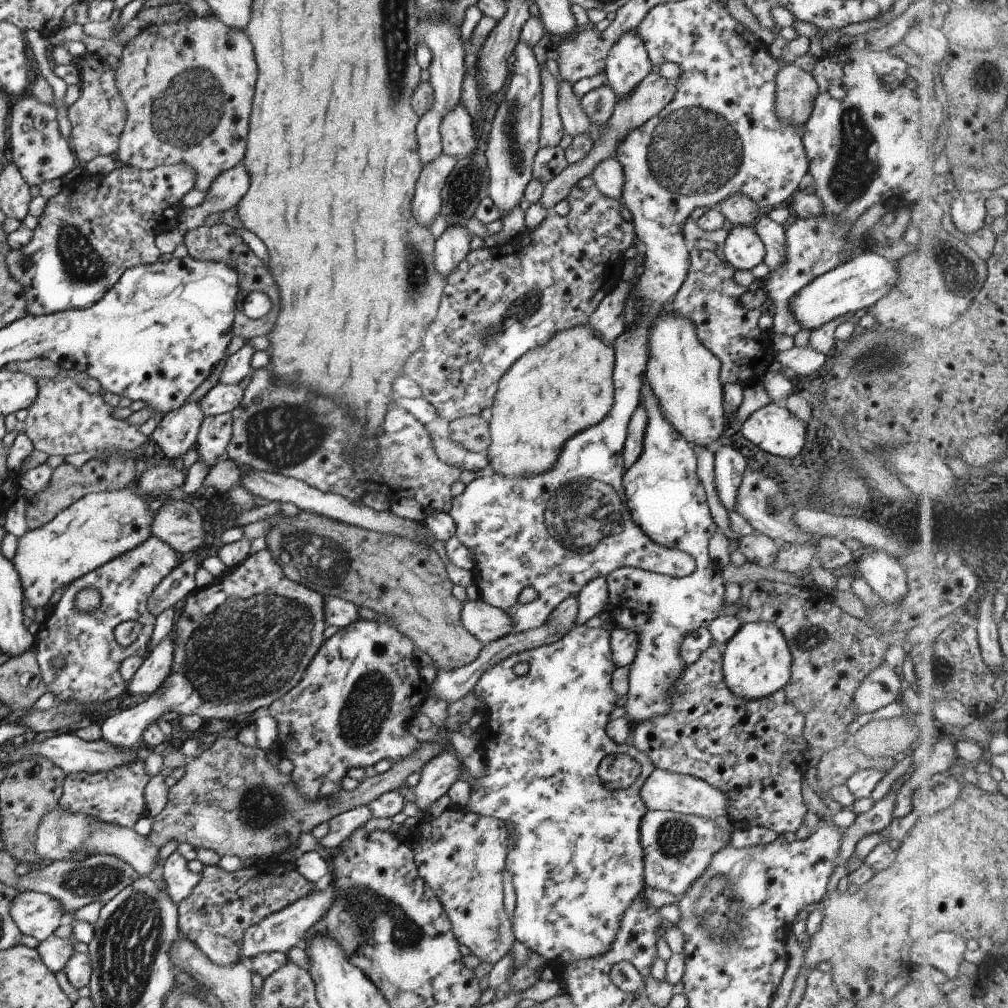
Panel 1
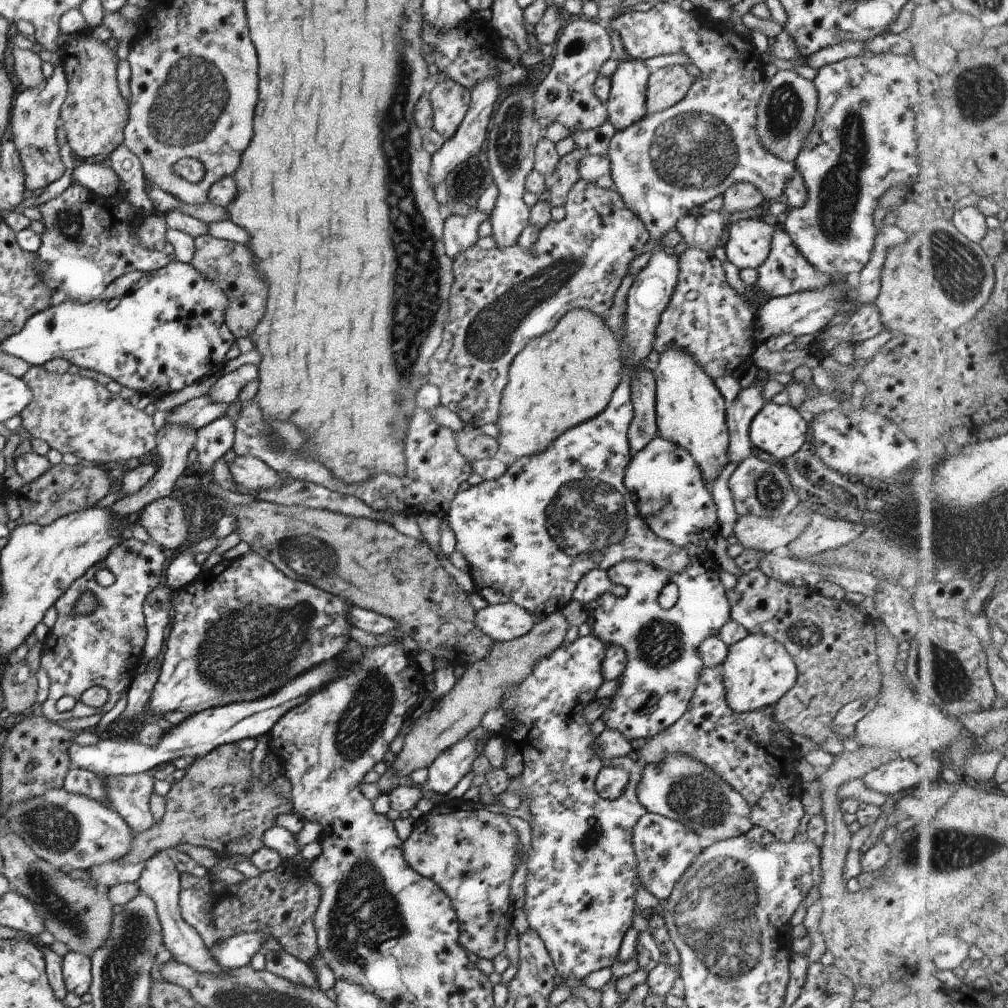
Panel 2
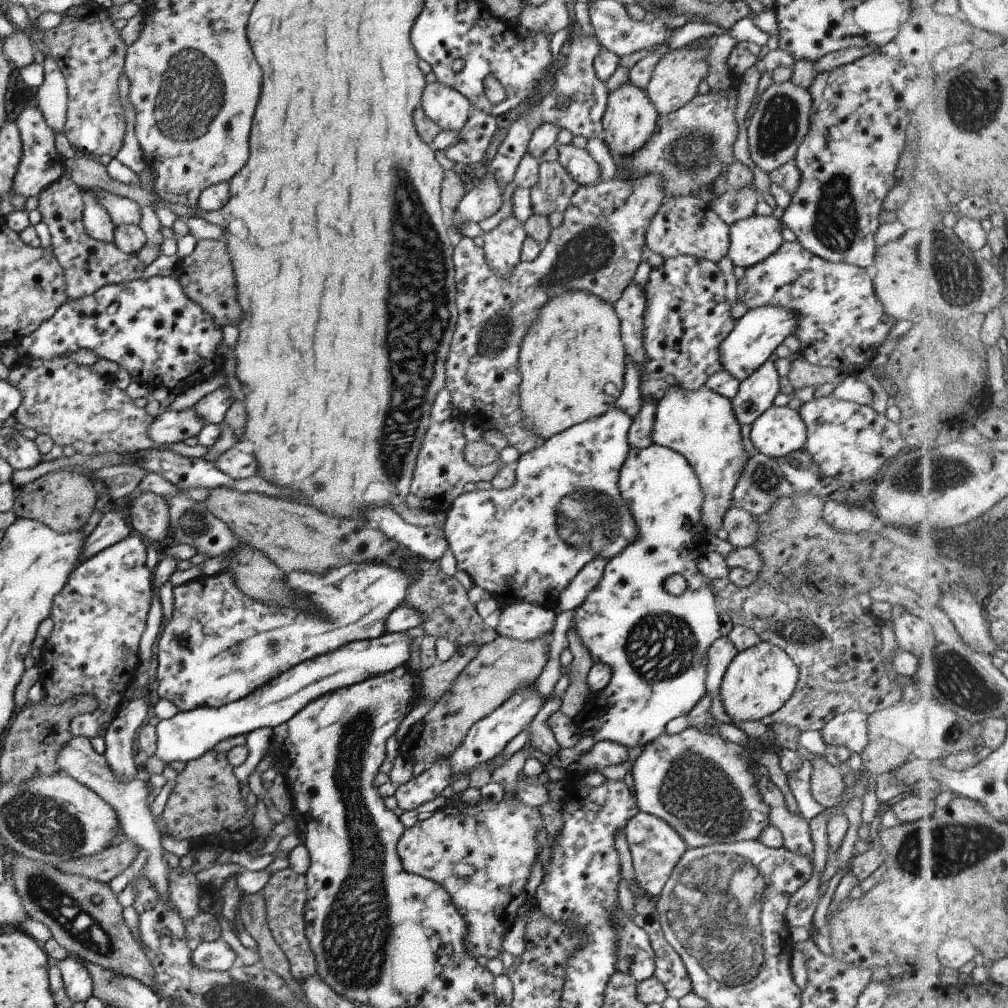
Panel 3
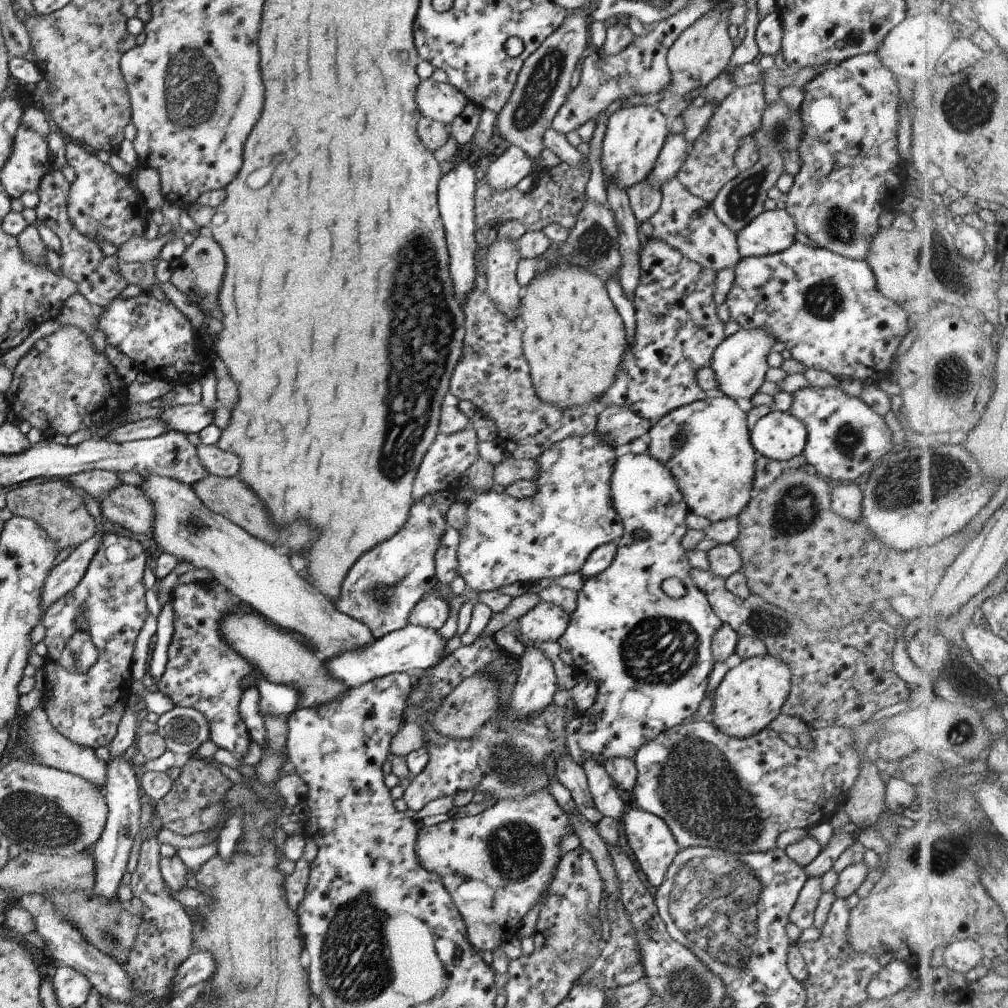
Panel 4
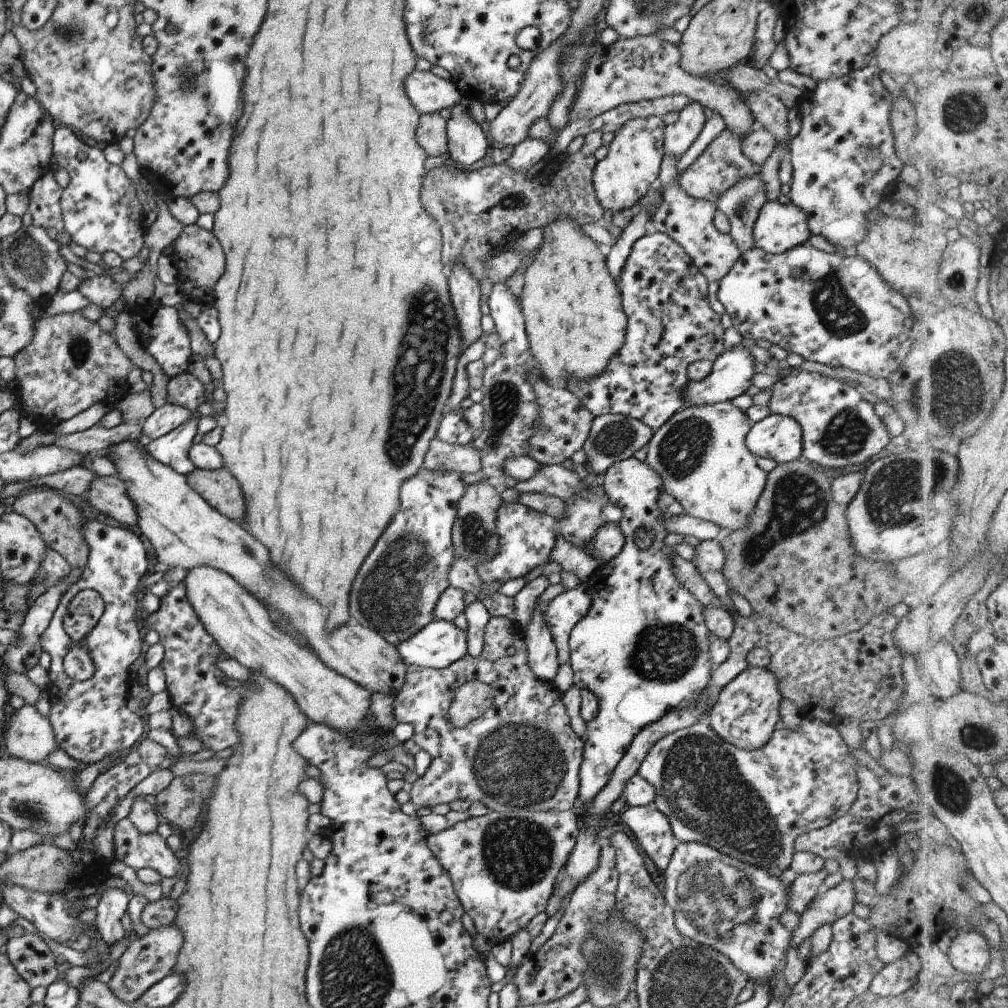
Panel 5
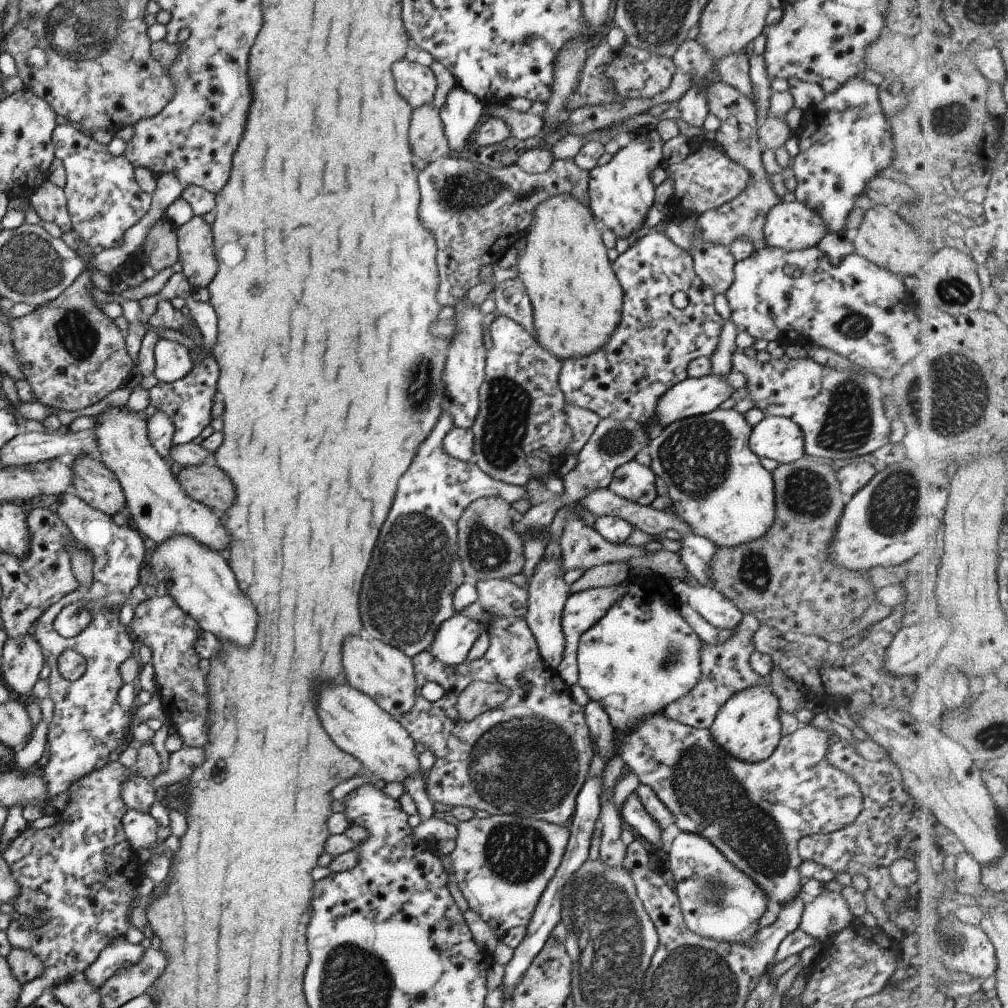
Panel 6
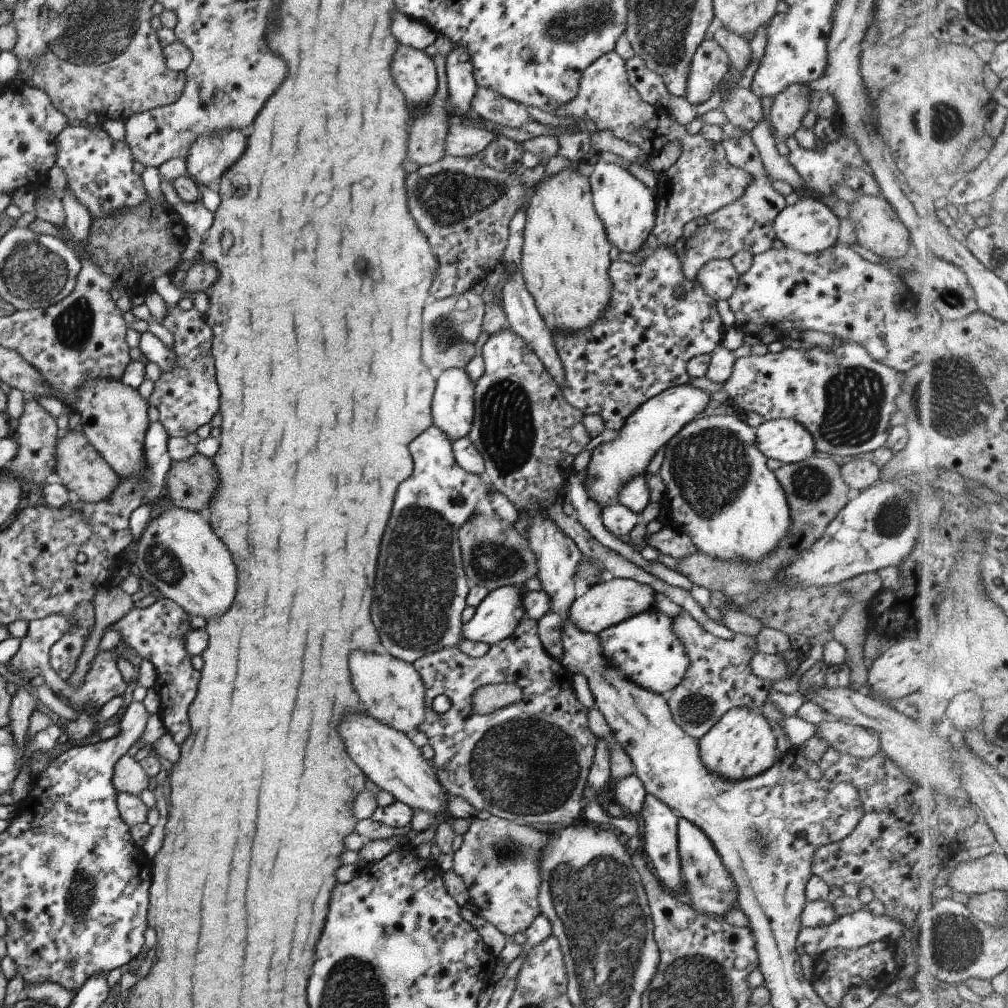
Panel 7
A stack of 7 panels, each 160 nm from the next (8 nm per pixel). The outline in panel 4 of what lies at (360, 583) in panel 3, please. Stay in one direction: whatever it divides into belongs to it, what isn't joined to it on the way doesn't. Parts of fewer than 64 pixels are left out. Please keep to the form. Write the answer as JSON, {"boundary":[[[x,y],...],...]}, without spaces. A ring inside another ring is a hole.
{"boundary":[[[447,490],[431,493],[422,496],[420,500],[412,501],[404,525],[401,525],[391,538],[376,544],[360,556],[347,571],[347,576],[340,584],[340,595],[333,604],[339,612],[368,626],[375,640],[407,625],[414,604],[436,588],[438,580],[435,576],[434,554],[447,527],[446,512],[454,500],[455,496]],[[188,583],[176,586],[169,600],[172,608],[173,632],[167,649],[167,662],[162,675],[156,683],[157,690],[169,697],[175,707],[191,707],[204,714],[211,732],[211,742],[218,748],[228,750],[236,757],[245,755],[251,741],[246,726],[238,711],[242,692],[249,686],[255,685],[261,676],[252,669],[248,661],[241,658],[222,638],[218,630],[218,622],[227,613],[253,611],[249,606],[239,602],[223,586],[217,584],[213,588],[205,588],[201,584]],[[248,676],[250,682],[243,684],[243,678]]]}

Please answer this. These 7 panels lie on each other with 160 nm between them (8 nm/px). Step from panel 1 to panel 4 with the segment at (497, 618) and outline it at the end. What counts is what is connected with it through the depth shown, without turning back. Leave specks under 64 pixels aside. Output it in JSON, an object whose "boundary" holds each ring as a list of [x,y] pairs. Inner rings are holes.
{"boundary":[[[540,601],[531,610],[518,619],[521,636],[534,643],[556,641],[567,628],[570,616],[564,610],[550,602]]]}

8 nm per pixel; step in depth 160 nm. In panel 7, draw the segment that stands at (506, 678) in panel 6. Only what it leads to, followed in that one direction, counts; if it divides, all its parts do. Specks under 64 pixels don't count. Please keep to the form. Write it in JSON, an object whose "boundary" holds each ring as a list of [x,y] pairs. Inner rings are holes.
{"boundary":[[[522,617],[505,640],[489,645],[487,653],[479,658],[467,657],[456,646],[425,654],[414,661],[412,666],[423,682],[425,696],[423,719],[421,724],[417,724],[415,732],[424,733],[427,745],[433,749],[430,763],[437,782],[441,790],[445,790],[448,799],[461,798],[476,811],[485,811],[499,819],[543,828],[549,832],[570,827],[579,817],[584,798],[580,789],[586,786],[597,735],[587,727],[588,710],[572,694],[572,675],[557,660],[546,654],[539,642],[536,627],[537,621]],[[492,683],[516,685],[520,688],[521,699],[492,714],[473,714],[471,694],[482,685]],[[438,695],[449,698],[449,710],[443,714],[437,714],[431,707],[432,700]]]}

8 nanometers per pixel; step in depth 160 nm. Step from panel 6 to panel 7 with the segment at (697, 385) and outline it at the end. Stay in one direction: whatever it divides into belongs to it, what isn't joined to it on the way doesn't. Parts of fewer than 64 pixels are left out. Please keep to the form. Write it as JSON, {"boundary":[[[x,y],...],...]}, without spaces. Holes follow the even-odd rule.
{"boundary":[[[686,383],[663,390],[639,406],[635,413],[623,422],[622,428],[613,440],[603,442],[592,450],[591,459],[582,472],[581,479],[587,496],[599,504],[600,510],[616,502],[615,498],[621,486],[625,486],[625,482],[629,482],[631,478],[645,474],[645,468],[657,450],[663,447],[669,438],[677,434],[685,424],[696,419],[697,414],[707,408],[709,400],[711,400],[709,392],[703,392]]]}

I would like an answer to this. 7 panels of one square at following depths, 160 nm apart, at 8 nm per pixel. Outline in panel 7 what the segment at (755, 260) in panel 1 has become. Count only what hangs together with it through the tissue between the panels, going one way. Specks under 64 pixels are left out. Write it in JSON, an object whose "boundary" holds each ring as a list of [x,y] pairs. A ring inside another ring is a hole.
{"boundary":[[[800,196],[800,199],[785,206],[773,220],[774,239],[787,249],[794,249],[804,254],[817,253],[836,244],[839,232],[839,219],[820,200]]]}

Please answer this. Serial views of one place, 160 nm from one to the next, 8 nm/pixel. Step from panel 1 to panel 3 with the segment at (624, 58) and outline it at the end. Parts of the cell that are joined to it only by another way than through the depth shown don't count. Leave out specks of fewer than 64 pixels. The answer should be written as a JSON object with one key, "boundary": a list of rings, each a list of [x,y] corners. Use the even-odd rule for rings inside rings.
{"boundary":[[[625,82],[606,98],[606,107],[601,117],[601,141],[608,148],[611,156],[629,157],[650,140],[658,116],[644,91]]]}

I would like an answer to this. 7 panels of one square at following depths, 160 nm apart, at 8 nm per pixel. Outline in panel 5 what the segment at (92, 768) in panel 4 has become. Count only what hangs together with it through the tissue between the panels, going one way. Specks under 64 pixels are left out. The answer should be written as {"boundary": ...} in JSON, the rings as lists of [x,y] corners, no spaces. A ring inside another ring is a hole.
{"boundary":[[[28,704],[9,716],[1,740],[11,757],[30,763],[47,763],[47,754],[57,749],[48,717],[39,715],[35,707]]]}

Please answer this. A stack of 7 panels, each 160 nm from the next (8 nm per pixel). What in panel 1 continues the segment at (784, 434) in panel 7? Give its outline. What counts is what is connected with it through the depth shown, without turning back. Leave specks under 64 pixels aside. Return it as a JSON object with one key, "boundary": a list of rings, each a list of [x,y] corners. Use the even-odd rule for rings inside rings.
{"boundary":[[[770,402],[750,414],[740,427],[741,434],[757,448],[781,458],[799,454],[805,442],[806,424],[785,406]]]}

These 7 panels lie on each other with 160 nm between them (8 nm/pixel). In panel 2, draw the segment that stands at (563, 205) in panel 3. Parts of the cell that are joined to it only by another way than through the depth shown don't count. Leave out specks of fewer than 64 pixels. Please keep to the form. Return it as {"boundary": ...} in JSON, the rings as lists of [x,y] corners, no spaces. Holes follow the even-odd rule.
{"boundary":[[[576,147],[570,153],[558,158],[555,168],[543,176],[544,187],[537,195],[537,201],[544,201],[551,207],[563,206],[569,189],[580,178],[577,164],[582,151]]]}

